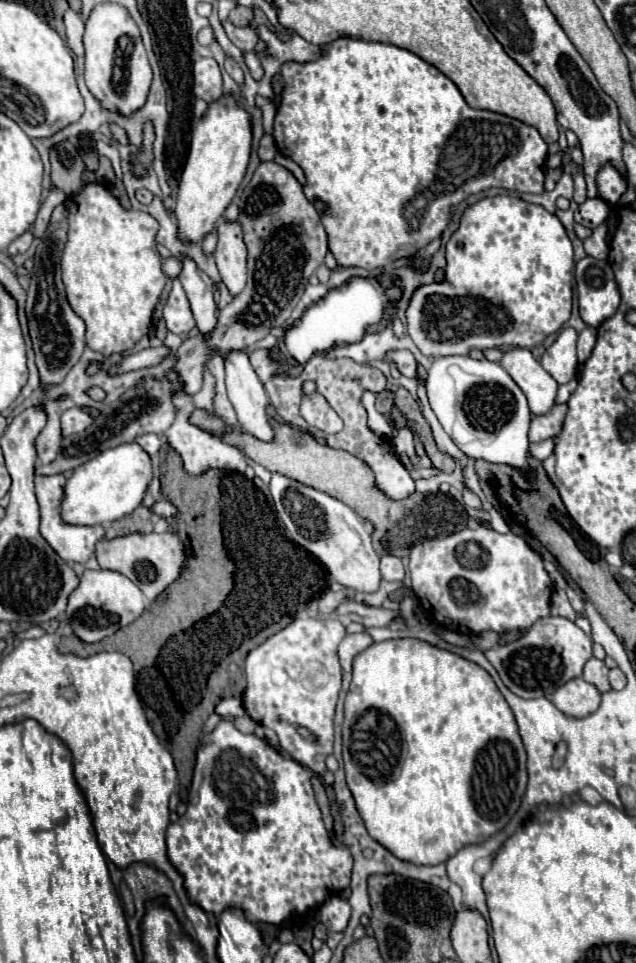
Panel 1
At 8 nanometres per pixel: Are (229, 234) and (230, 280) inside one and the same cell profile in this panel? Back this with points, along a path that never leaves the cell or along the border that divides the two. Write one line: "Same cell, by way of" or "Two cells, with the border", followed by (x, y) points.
Same cell, by way of (232, 257)

